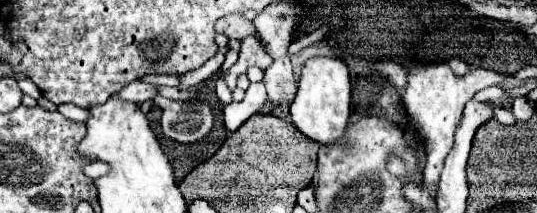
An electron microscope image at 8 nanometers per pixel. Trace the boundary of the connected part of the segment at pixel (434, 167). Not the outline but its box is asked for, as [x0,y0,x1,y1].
[403,63,505,193]

